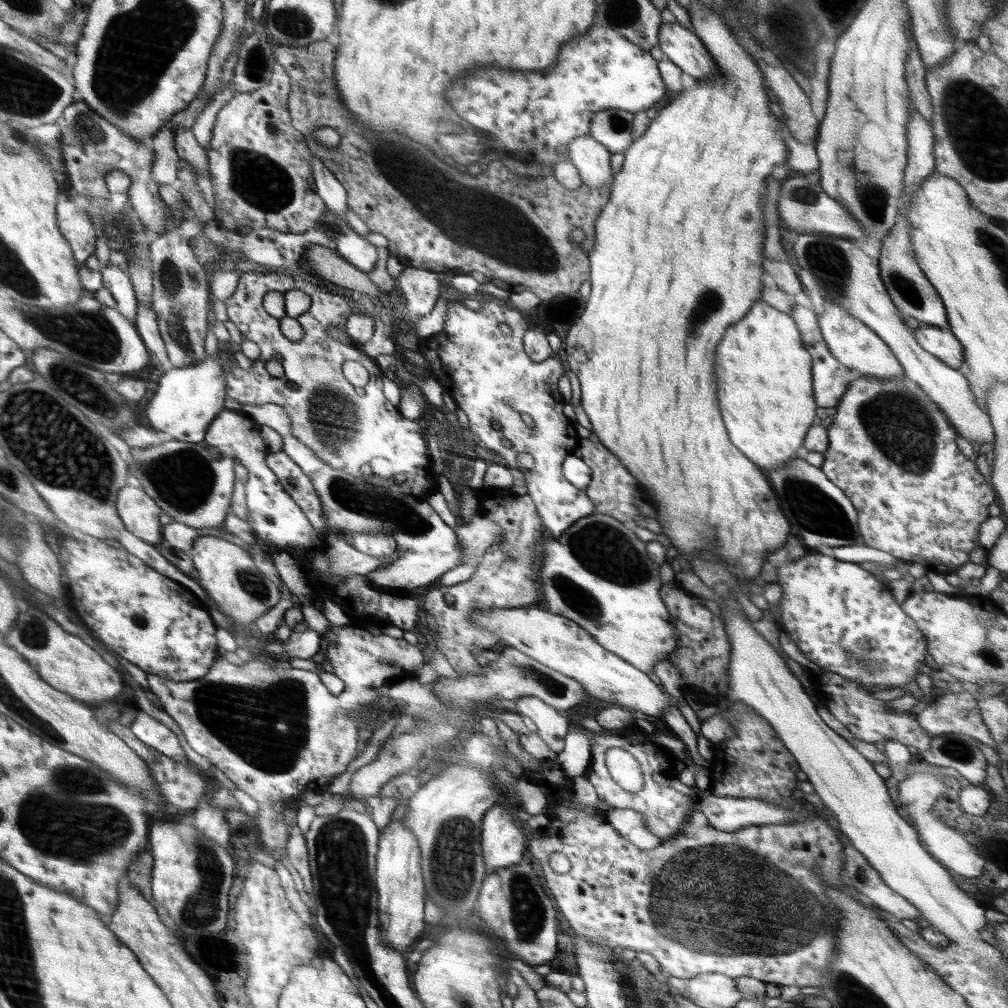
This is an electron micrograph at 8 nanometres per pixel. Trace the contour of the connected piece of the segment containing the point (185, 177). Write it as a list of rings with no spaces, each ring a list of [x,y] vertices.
[[[190,163],[177,170],[176,185],[187,200],[191,208],[191,214],[186,224],[180,225],[177,229],[166,230],[149,244],[149,259],[151,260],[153,301],[152,308],[157,316],[159,334],[168,352],[169,366],[173,368],[186,368],[198,365],[204,361],[205,338],[207,336],[207,314],[212,299],[209,269],[200,264],[194,254],[190,239],[197,236],[203,230],[204,224],[216,219],[215,211],[210,208],[198,183],[196,173],[198,170]]]

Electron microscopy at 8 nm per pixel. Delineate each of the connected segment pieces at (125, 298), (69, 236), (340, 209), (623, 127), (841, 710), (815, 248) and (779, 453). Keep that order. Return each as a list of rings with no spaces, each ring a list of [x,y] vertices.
[[[105,265],[101,271],[102,286],[115,297],[115,308],[123,313],[129,321],[134,321],[138,311],[138,300],[131,277],[118,265]]]
[[[73,199],[58,202],[56,226],[75,251],[76,262],[83,264],[95,250],[97,234],[85,209],[76,206]]]
[[[316,157],[311,158],[311,169],[315,180],[316,192],[324,201],[326,208],[344,217],[347,206],[346,189],[338,179]]]
[[[617,108],[600,109],[592,115],[590,136],[604,144],[611,153],[623,153],[635,141],[632,138],[634,115]]]
[[[820,669],[818,680],[822,676],[822,682],[826,680],[826,684],[821,684],[823,689],[830,686],[829,694],[831,700],[824,702],[825,707],[835,716],[850,732],[858,739],[874,744],[875,742],[885,742],[886,740],[897,740],[902,744],[914,746],[920,752],[929,749],[932,735],[929,735],[917,723],[917,718],[910,712],[899,713],[892,710],[886,701],[881,701],[872,697],[870,691],[865,686],[857,682],[850,682],[850,679],[844,678],[839,674],[830,672],[826,669]]]
[[[825,232],[798,234],[793,249],[798,258],[808,262],[812,274],[818,278],[828,298],[866,324],[870,331],[874,331],[884,341],[902,366],[903,375],[921,386],[928,399],[940,407],[960,437],[971,441],[978,448],[988,443],[994,448],[995,432],[991,418],[976,404],[968,379],[918,346],[913,331],[903,321],[904,317],[892,302],[880,278],[878,259],[866,255],[860,249],[860,242]]]
[[[756,301],[750,310],[725,330],[716,348],[716,384],[718,403],[730,442],[738,446],[754,464],[766,473],[778,470],[784,462],[803,457],[801,446],[808,429],[818,423],[813,394],[813,361],[804,345],[795,320],[764,301]]]

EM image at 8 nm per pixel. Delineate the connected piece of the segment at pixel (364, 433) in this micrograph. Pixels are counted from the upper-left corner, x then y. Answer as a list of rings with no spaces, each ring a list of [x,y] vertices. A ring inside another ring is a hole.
[[[256,271],[239,275],[234,293],[223,302],[228,318],[245,340],[254,342],[260,348],[260,356],[248,370],[230,372],[230,378],[240,378],[244,388],[230,390],[230,378],[226,378],[226,396],[230,397],[232,392],[232,399],[240,400],[242,406],[278,405],[284,409],[294,438],[311,448],[320,460],[332,468],[340,468],[348,475],[359,478],[362,477],[362,464],[368,464],[374,456],[384,456],[396,468],[394,474],[406,476],[406,480],[399,485],[404,494],[427,498],[431,492],[438,491],[432,459],[426,456],[428,444],[422,425],[418,420],[404,418],[398,408],[385,398],[382,391],[384,374],[373,358],[360,356],[354,346],[342,344],[326,332],[329,326],[345,330],[346,321],[356,310],[356,305],[288,273],[264,274]],[[289,290],[301,290],[311,298],[310,308],[296,318],[304,330],[304,337],[298,342],[284,337],[279,318],[270,316],[263,307],[267,292],[284,294]],[[272,360],[284,367],[284,376],[274,378],[268,374],[266,363]],[[349,361],[360,362],[368,370],[370,379],[366,386],[352,386],[343,376],[343,365]]]

